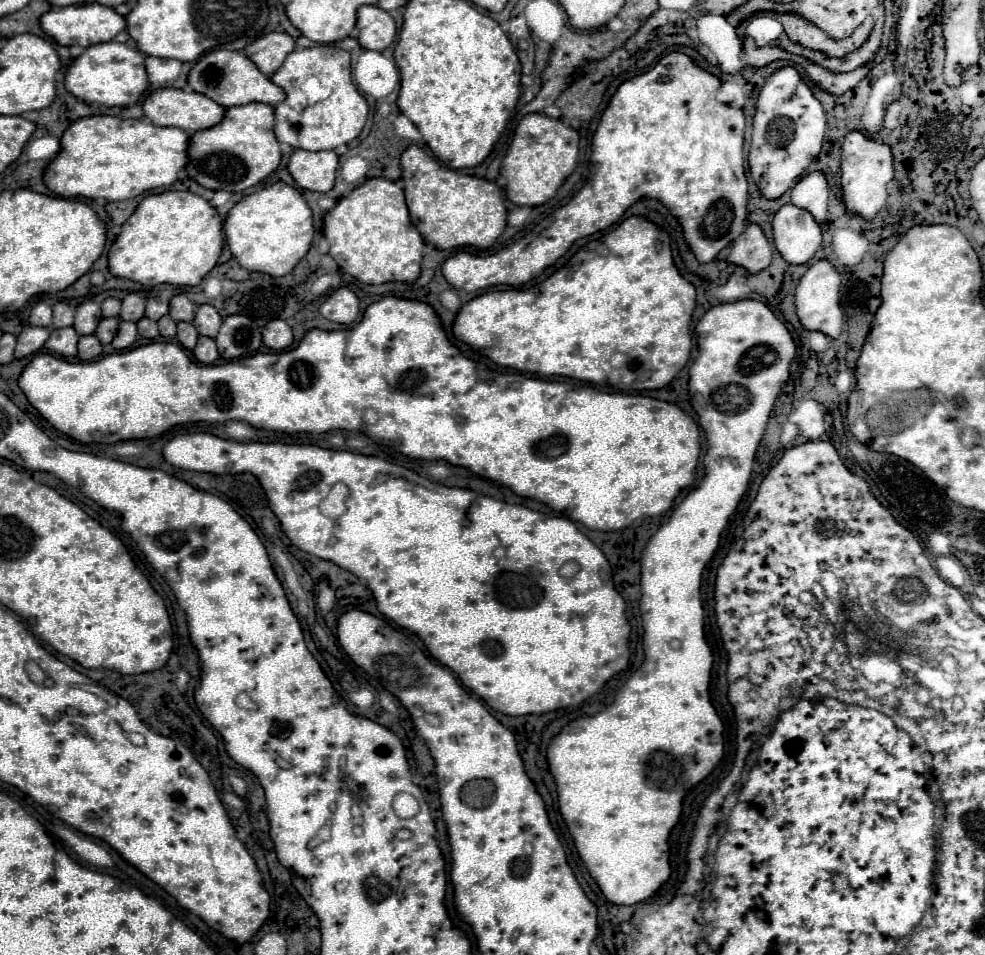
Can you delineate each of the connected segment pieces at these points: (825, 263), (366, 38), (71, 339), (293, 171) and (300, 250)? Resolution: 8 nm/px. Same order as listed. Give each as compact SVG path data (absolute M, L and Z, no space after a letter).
M828 259L816 261L800 279L796 287L796 311L804 329L816 329L830 337L838 337L844 325L844 313L840 309L840 273Z
M364 5L356 13L356 31L360 47L382 51L392 45L396 25L394 19L384 9L376 5Z
M72 327L52 329L50 339L46 341L46 349L58 353L62 357L76 357L78 355L78 335Z
M296 149L288 161L288 171L300 189L326 193L336 179L338 155L334 151L304 151Z
M272 183L246 195L226 215L224 221L226 245L242 269L282 277L306 255L314 237L312 211L300 191L288 183Z

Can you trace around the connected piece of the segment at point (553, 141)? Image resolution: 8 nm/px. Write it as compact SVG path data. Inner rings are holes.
M542 113L526 115L514 133L512 149L502 163L502 169L512 169L508 177L508 199L514 205L542 205L556 195L562 181L574 171L578 159L578 133L566 127L562 121L546 117Z

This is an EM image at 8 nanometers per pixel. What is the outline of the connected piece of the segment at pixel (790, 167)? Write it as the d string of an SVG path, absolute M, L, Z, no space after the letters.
M794 67L778 69L764 83L752 123L752 145L748 155L750 175L764 197L776 199L788 191L822 149L826 133L826 115L822 103L814 97L806 81Z

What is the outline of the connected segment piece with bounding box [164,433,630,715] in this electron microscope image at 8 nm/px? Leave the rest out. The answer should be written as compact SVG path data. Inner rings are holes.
M186 433L178 435L172 441L164 445L164 459L172 463L174 467L188 469L188 471L200 471L200 473L252 473L260 479L260 485L266 491L268 503L272 511L278 515L284 533L290 537L290 541L300 547L306 553L312 553L320 559L334 561L336 565L344 567L346 571L354 573L356 577L366 579L370 591L374 593L376 605L382 615L396 621L400 627L416 633L424 645L428 647L430 655L436 657L442 665L450 667L460 681L472 689L478 697L486 701L488 707L506 713L506 715L530 715L530 713L548 713L564 707L574 707L586 701L588 697L596 695L606 681L624 671L630 661L630 623L626 619L626 601L620 597L620 593L614 589L612 581L612 569L604 553L584 535L576 529L574 521L568 517L548 517L544 513L532 511L524 505L510 505L504 501L498 501L494 497L480 495L472 489L460 489L460 487L446 487L440 483L434 483L422 475L418 475L412 469L406 469L402 465L384 461L380 457L372 455L360 455L352 451L330 451L322 449L318 445L286 445L286 443L238 443L232 439L220 439L210 433ZM334 483L346 483L350 489L350 499L346 501L348 511L338 517L330 519L320 513L318 505L320 501L330 493Z

